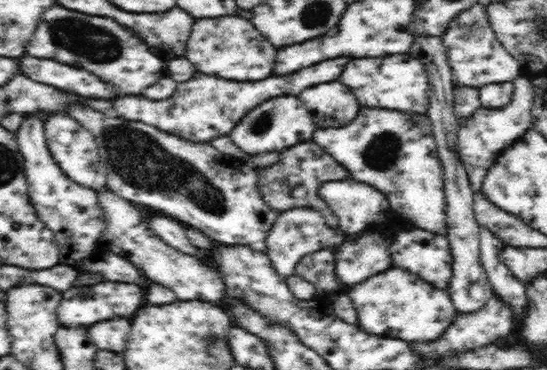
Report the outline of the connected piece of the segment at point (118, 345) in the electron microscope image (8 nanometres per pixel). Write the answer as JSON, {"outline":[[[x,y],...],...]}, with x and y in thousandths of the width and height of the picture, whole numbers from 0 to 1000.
{"outline":[[[208,862],[208,868],[186,868],[161,889],[165,916],[194,949],[227,949],[230,922],[238,905],[238,868],[230,862]]]}

